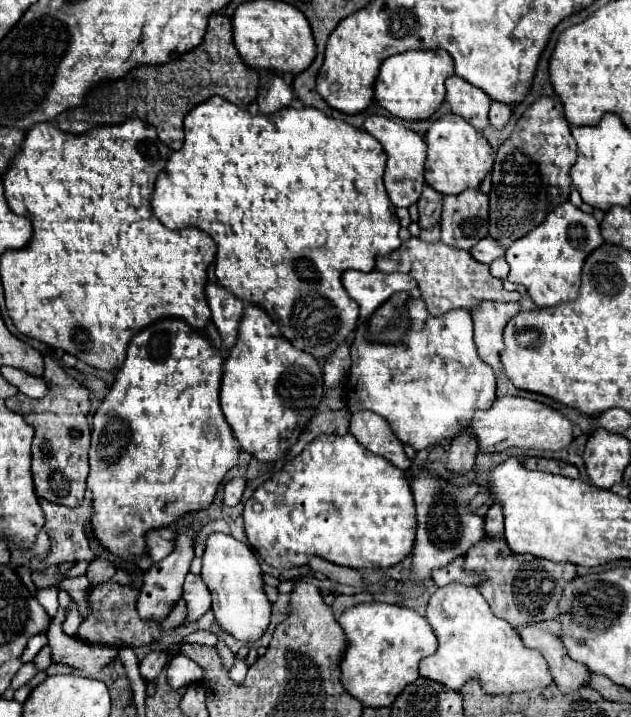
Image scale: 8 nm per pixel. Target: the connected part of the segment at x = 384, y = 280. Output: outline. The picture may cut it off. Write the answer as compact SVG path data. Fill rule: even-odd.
M377 269L363 273L363 271L345 271L341 275L343 287L347 293L359 303L361 315L357 325L363 325L377 307L381 307L393 293L399 291L413 291L417 283L407 273L381 273Z

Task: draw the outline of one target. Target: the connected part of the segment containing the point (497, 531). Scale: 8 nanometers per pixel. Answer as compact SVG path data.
M491 505L485 515L485 529L489 537L503 537L503 513L499 505Z

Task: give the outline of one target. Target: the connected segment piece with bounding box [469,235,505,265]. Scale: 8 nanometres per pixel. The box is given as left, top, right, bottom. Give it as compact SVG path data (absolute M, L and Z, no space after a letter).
M489 235L483 237L471 251L469 251L477 261L481 263L493 263L497 257L503 257L505 255L505 247L499 247L499 241L497 239L491 239Z

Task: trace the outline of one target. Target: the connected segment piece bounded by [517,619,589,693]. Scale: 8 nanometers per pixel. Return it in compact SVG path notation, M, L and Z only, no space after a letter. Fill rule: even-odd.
M539 621L539 623L527 623L523 627L517 627L517 633L521 641L529 649L537 649L543 659L549 665L549 671L553 675L553 681L563 693L571 693L587 683L589 669L577 661L573 661L563 645L557 641L559 633L559 621Z

